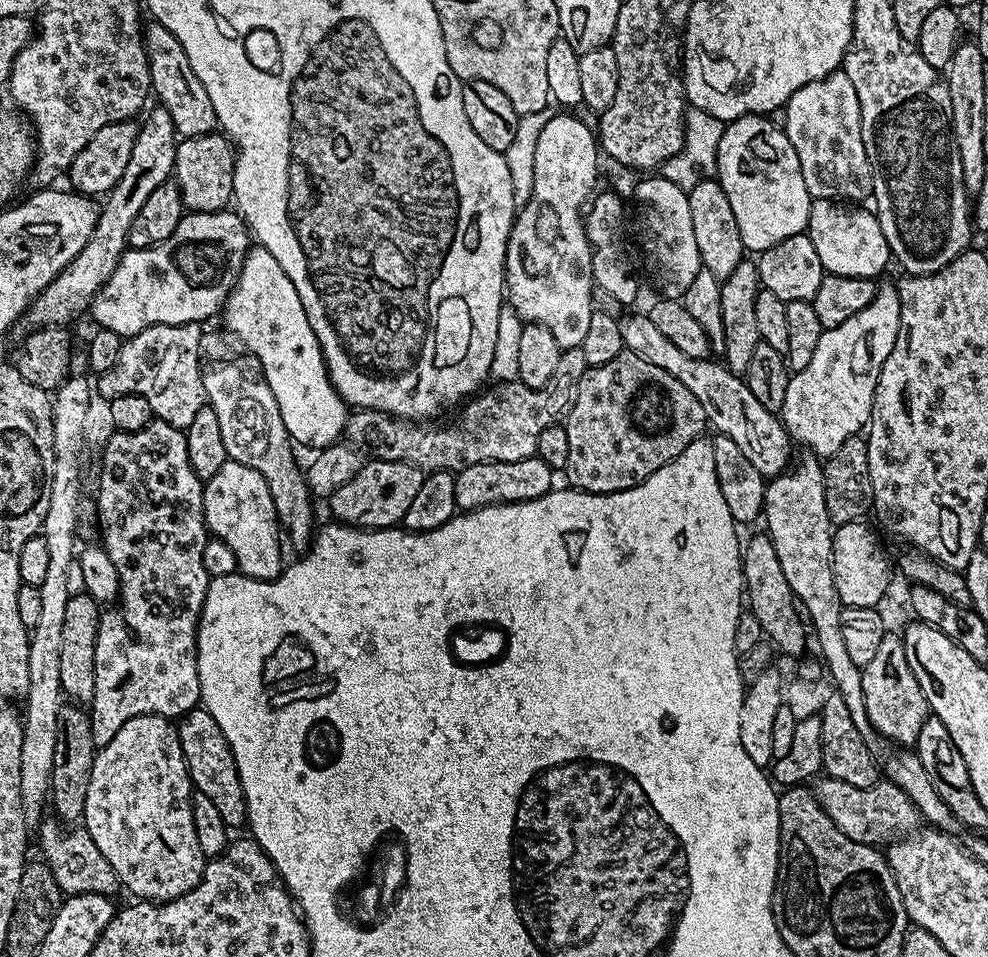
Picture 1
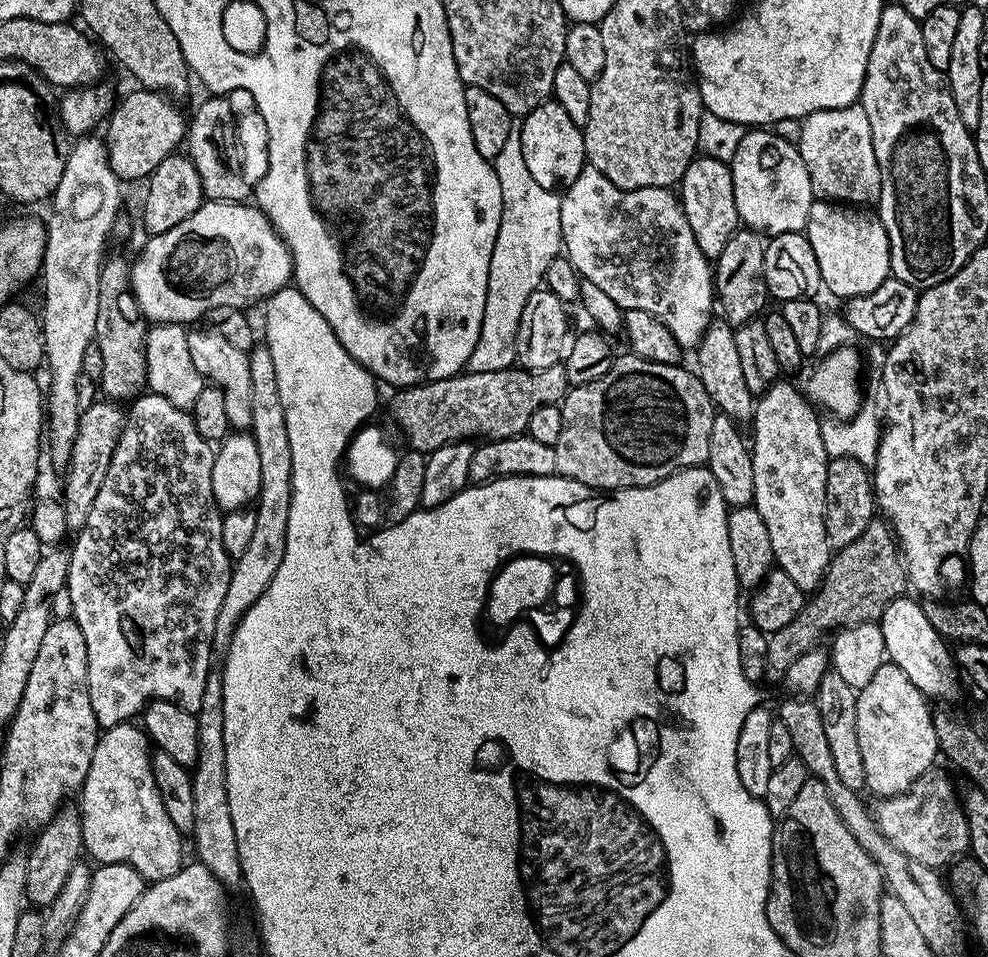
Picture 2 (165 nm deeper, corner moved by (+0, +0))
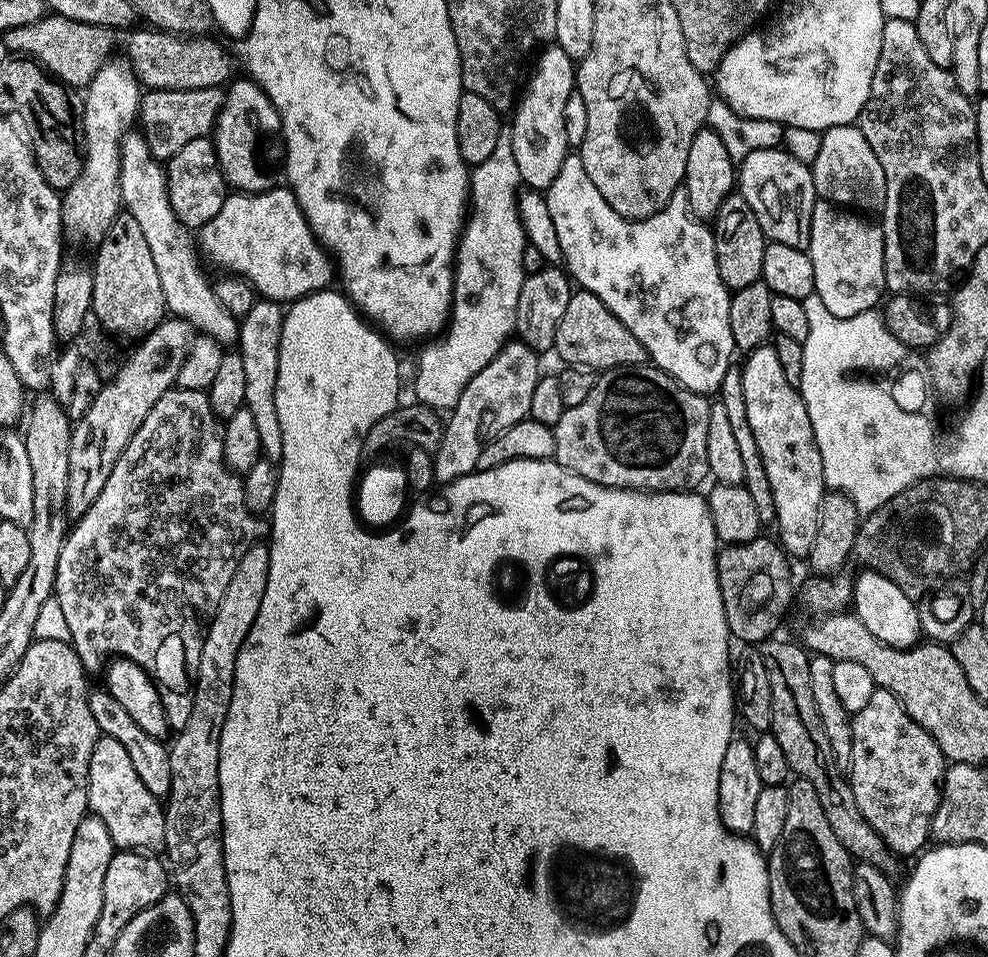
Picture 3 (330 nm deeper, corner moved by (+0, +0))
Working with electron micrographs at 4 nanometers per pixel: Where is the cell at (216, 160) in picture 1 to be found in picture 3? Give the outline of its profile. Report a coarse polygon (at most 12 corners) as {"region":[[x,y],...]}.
{"region":[[251,78],[227,85],[210,139],[229,189],[267,192],[260,135],[279,125]]}

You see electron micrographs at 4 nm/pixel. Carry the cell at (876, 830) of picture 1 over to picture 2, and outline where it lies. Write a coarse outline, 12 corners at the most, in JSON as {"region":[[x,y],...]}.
{"region":[[933,766],[874,804],[902,854],[940,870],[969,851],[952,780]]}

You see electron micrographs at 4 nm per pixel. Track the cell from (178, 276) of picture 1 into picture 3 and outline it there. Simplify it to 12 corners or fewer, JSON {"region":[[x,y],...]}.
{"region":[[287,186],[233,191],[198,248],[265,300],[322,292],[334,261]]}

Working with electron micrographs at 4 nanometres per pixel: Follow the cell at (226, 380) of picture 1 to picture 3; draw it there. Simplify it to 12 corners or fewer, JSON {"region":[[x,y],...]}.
{"region":[[139,131],[120,143],[120,199],[175,319],[222,346],[240,320],[200,269],[165,165]]}

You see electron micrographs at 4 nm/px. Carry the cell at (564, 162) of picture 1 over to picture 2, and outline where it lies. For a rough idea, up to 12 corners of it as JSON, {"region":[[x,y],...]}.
{"region":[[554,98],[523,117],[522,158],[539,184],[586,166],[584,133]]}

